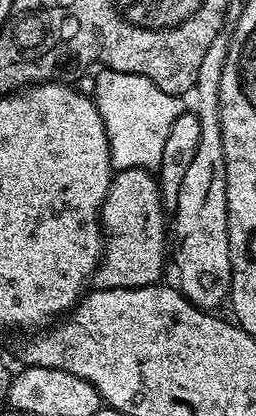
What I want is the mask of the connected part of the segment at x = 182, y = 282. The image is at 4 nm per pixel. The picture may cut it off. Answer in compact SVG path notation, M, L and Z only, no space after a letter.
M222 32L210 43L205 51L205 56L201 59L198 77L195 80L193 98L190 112L201 124L201 140L197 147L197 153L193 155L193 160L189 163L189 168L185 171L184 182L178 191L177 203L173 206L173 236L171 239L171 253L173 265L177 267L179 281L178 288L188 301L194 303L199 309L204 311L218 310L218 306L228 300L231 290L232 265L229 259L229 235L228 235L228 189L227 176L225 175L225 153L224 140L221 139L220 123L220 85L221 73L224 70L225 59L228 58L228 43L230 34Z

